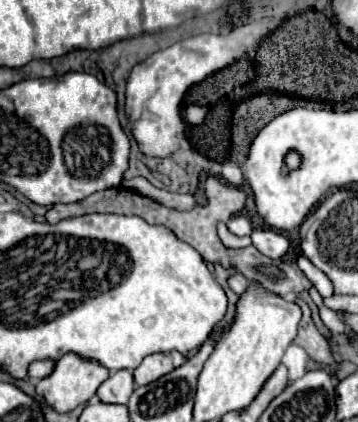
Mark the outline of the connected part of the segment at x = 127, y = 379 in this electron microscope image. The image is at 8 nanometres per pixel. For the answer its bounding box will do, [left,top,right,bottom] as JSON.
[97,370,135,404]

